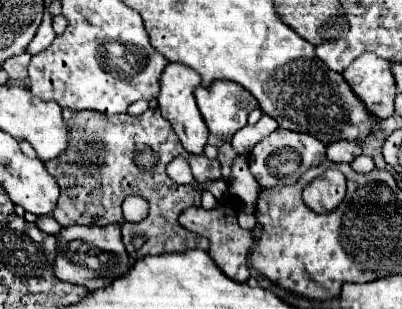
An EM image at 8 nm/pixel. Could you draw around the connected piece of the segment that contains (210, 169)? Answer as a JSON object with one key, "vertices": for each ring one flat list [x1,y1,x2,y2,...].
{"vertices":[[185,151,185,159,187,159,197,183,203,183,207,179,221,179,219,161,211,161,205,155,191,155,187,151]]}

